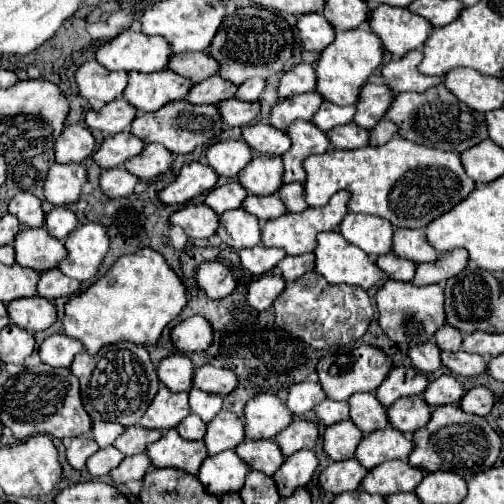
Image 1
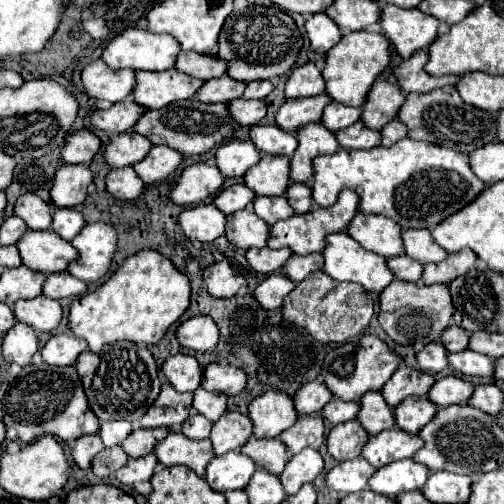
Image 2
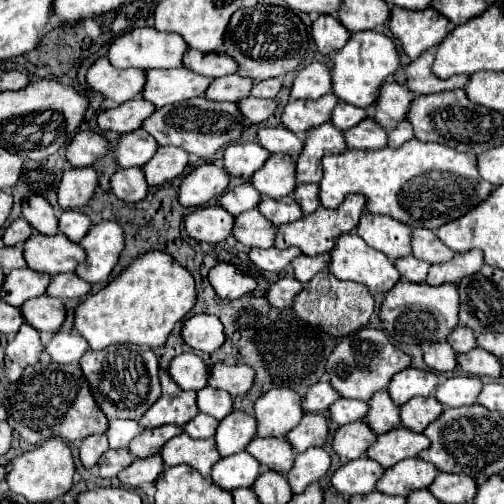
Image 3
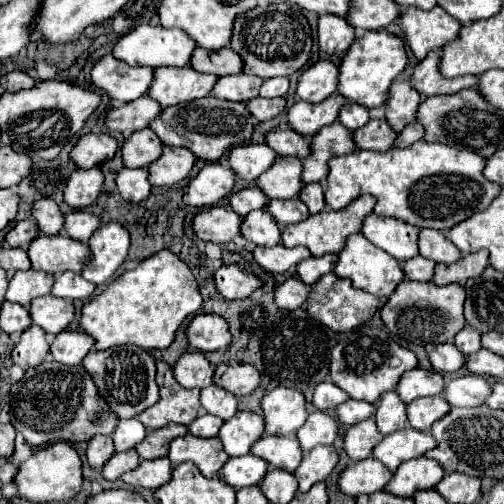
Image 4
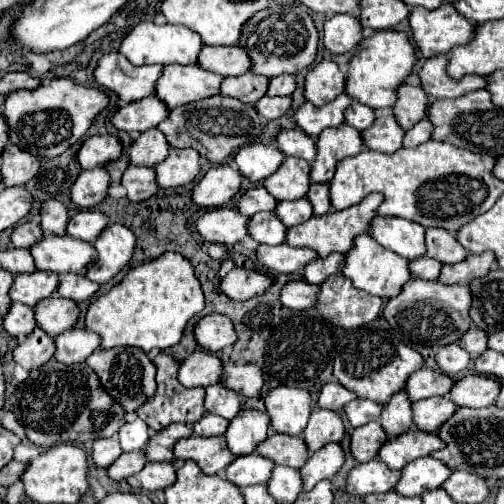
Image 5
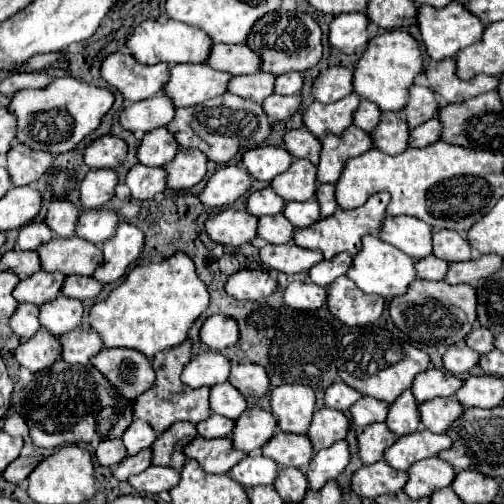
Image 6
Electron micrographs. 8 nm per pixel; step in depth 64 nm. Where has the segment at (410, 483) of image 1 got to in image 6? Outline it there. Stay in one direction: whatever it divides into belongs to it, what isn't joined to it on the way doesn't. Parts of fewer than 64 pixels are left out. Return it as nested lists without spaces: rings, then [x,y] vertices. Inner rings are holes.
[[[426,458],[416,462],[408,470],[408,474],[410,478],[404,486],[404,492],[412,498],[424,498],[432,496],[432,492],[440,488],[450,486],[456,476],[456,470],[442,458]]]

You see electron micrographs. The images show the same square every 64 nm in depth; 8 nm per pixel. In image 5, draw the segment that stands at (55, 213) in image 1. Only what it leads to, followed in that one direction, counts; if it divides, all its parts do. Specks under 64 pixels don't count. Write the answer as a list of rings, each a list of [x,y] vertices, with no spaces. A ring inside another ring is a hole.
[[[78,210],[68,224],[68,234],[84,242],[94,242],[108,228],[108,224],[108,216],[100,210]]]

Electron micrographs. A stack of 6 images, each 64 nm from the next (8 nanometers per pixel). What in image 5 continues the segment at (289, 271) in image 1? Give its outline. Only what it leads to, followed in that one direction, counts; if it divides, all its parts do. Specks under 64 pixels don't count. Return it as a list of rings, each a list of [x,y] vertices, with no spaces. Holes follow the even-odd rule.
[[[330,254],[328,258],[318,258],[304,268],[304,280],[310,284],[322,284],[328,276],[338,274],[344,268],[344,254]]]

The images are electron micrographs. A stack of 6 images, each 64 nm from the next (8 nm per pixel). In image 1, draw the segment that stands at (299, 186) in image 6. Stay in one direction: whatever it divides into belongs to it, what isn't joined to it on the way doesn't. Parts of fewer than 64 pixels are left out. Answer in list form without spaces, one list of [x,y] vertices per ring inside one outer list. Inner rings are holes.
[[[258,154],[254,160],[240,172],[240,184],[256,196],[268,196],[276,194],[284,176],[284,166],[280,156],[270,156],[270,154]]]

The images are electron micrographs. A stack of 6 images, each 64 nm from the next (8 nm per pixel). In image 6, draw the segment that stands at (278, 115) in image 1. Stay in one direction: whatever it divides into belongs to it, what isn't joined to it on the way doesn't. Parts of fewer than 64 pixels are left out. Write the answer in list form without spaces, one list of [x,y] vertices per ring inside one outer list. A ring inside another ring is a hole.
[[[350,94],[344,100],[338,100],[336,104],[314,102],[304,112],[304,124],[318,138],[324,136],[324,132],[342,136],[342,132],[348,126],[352,126],[358,104],[360,104],[360,96],[356,96],[356,94]]]

